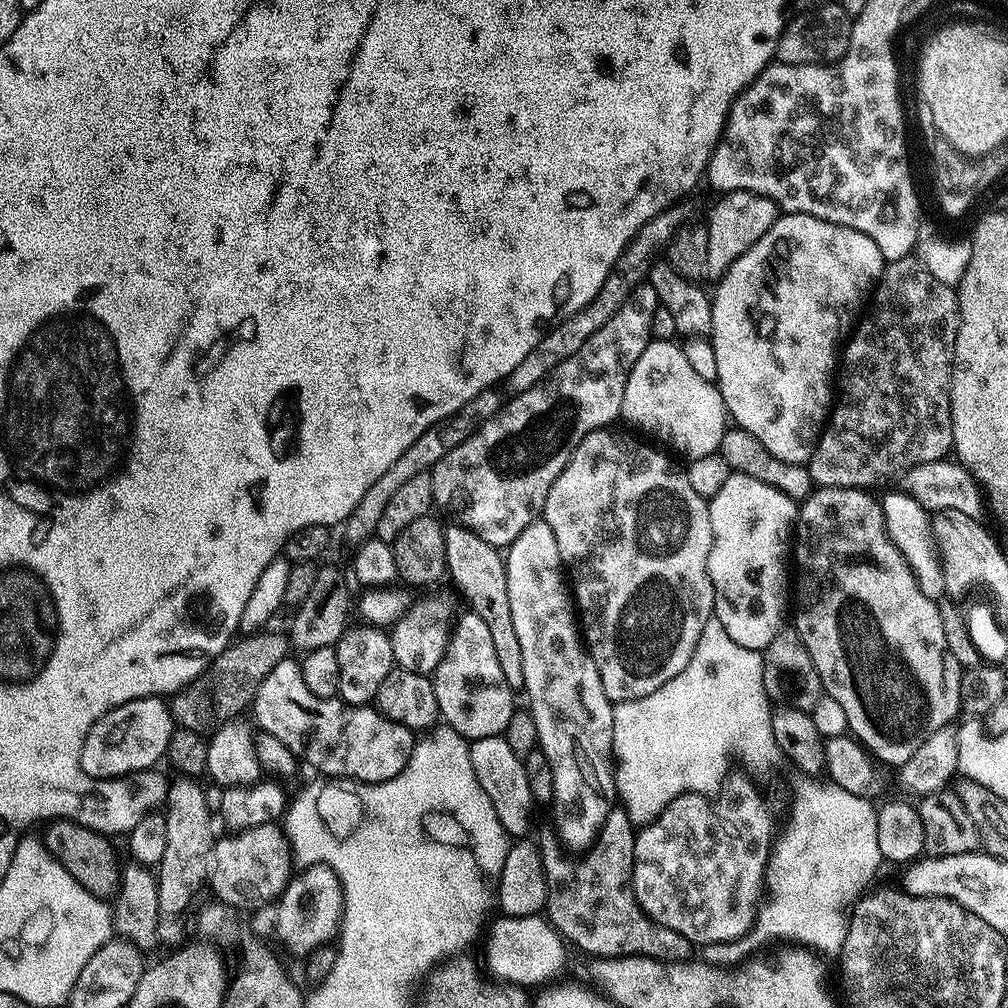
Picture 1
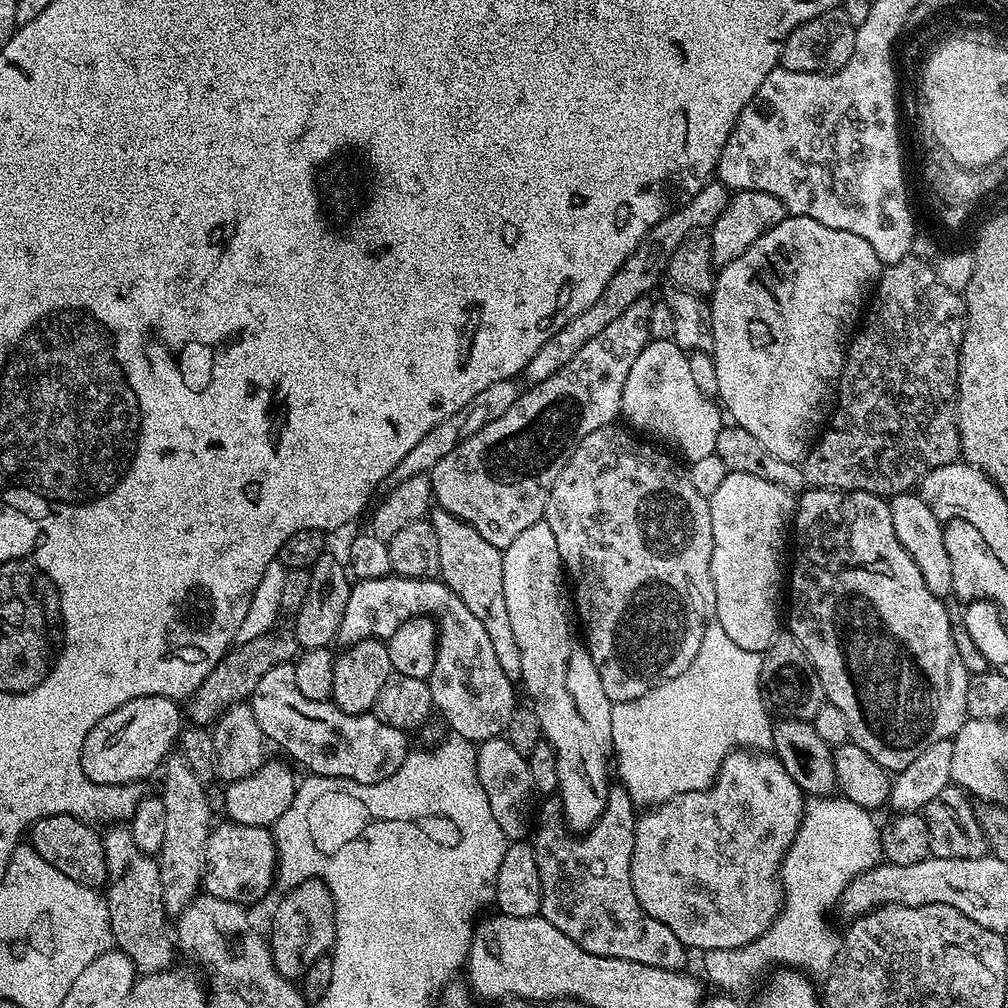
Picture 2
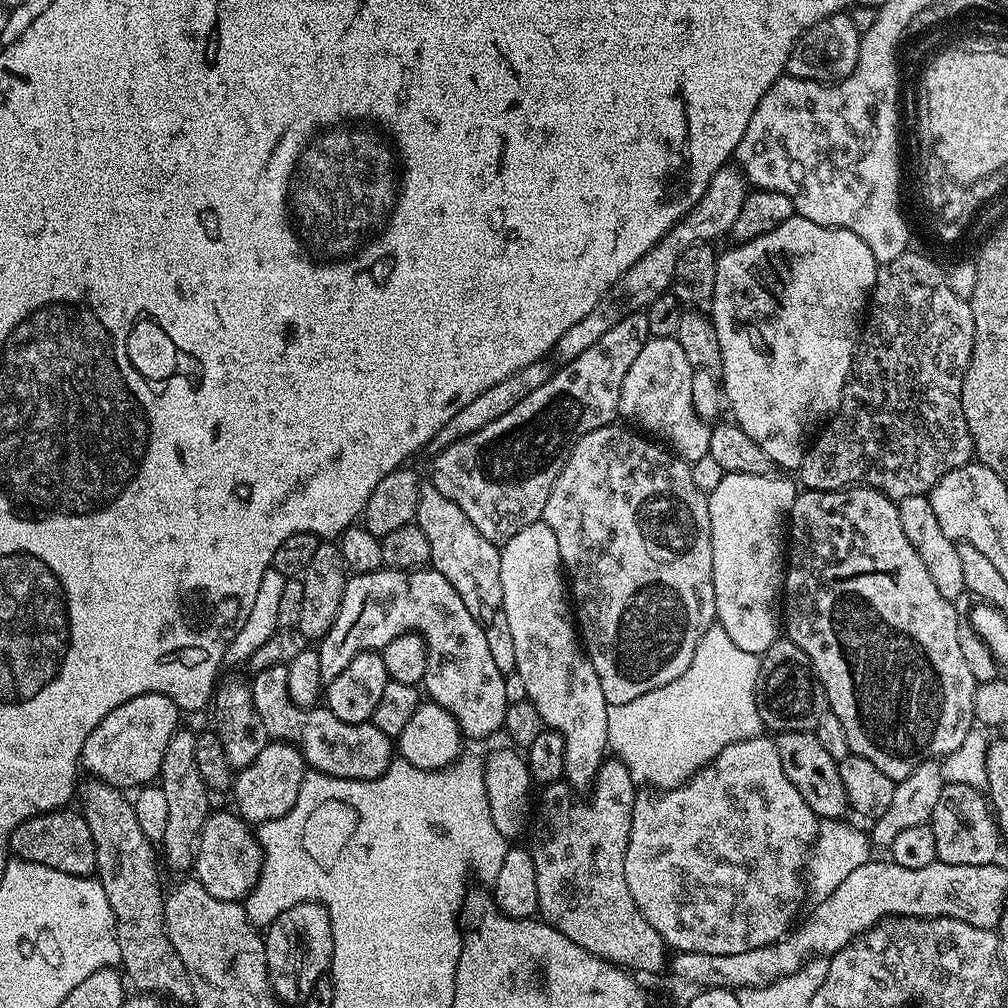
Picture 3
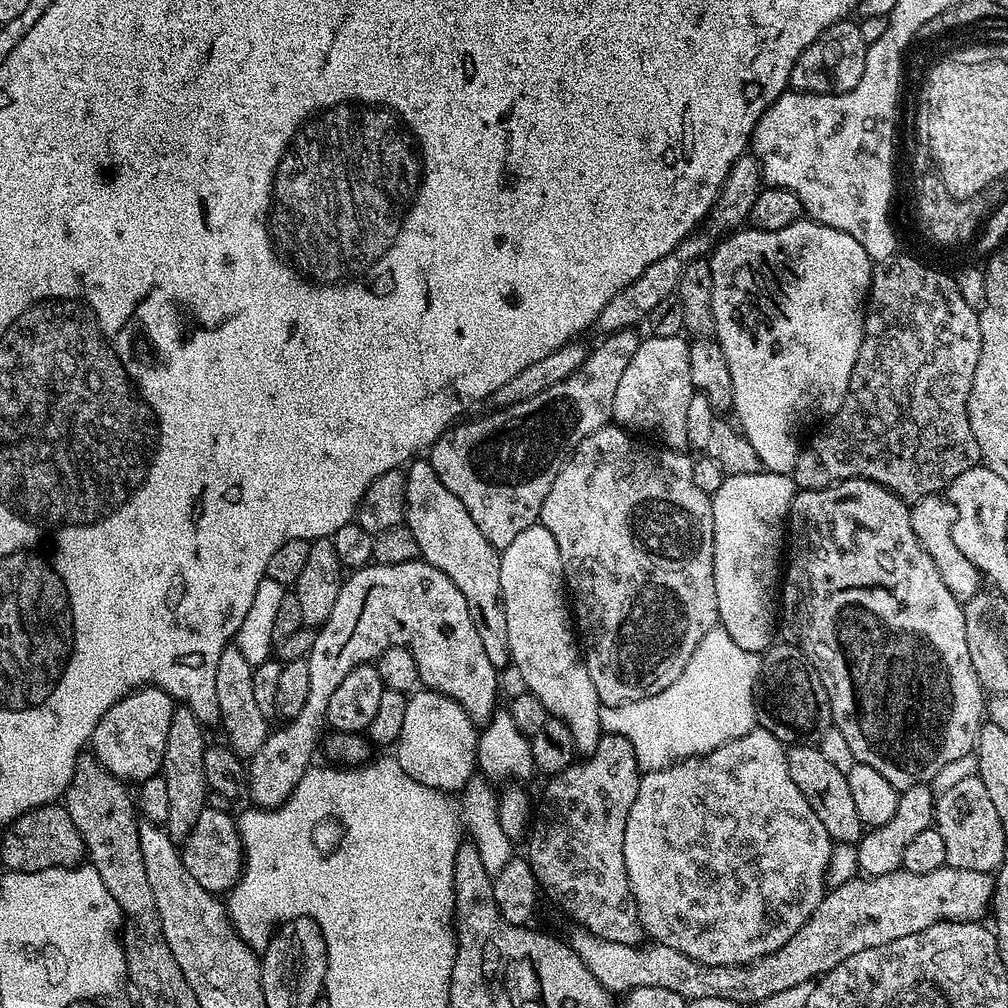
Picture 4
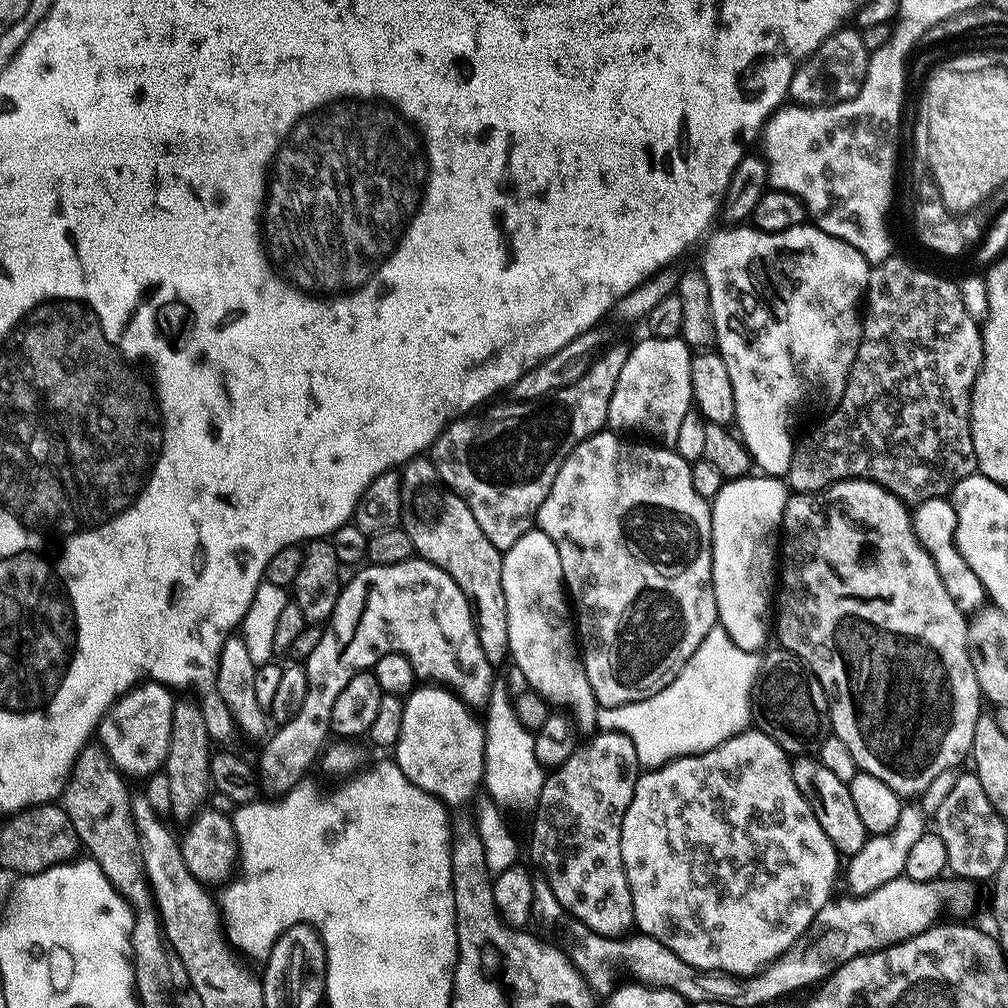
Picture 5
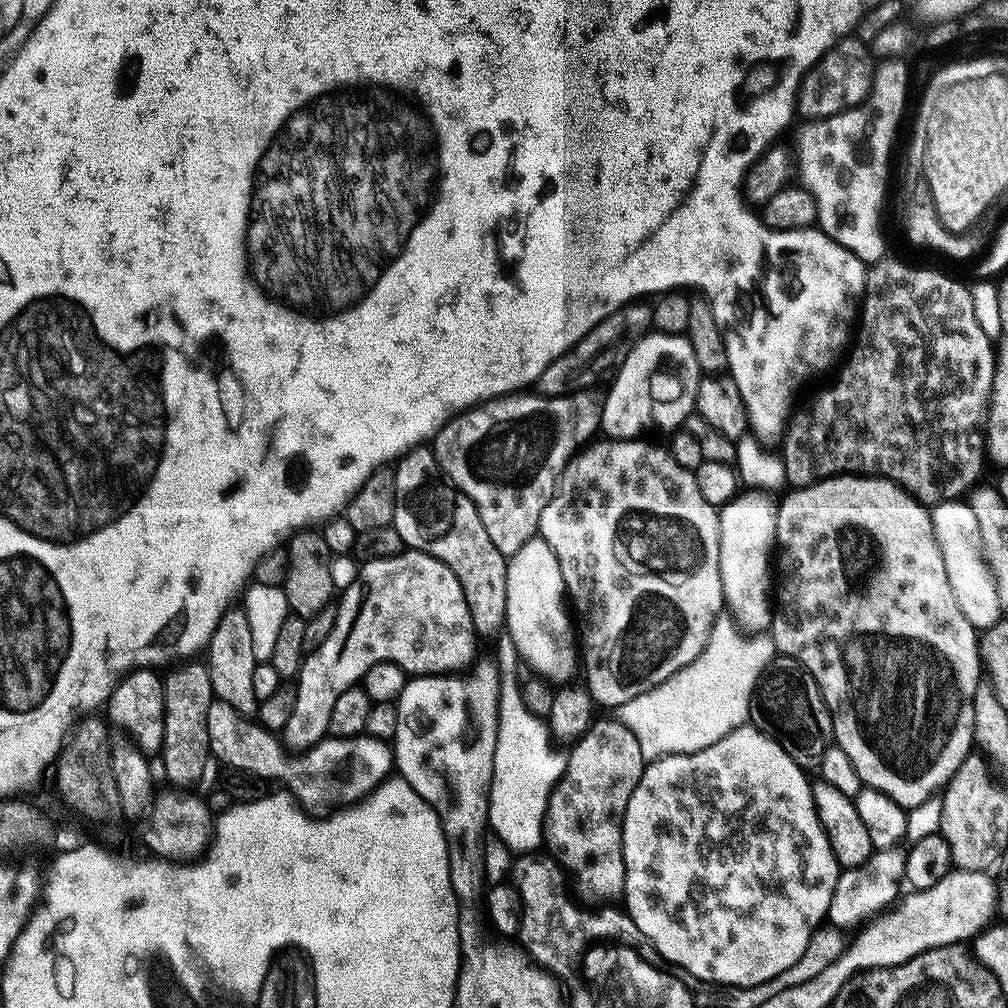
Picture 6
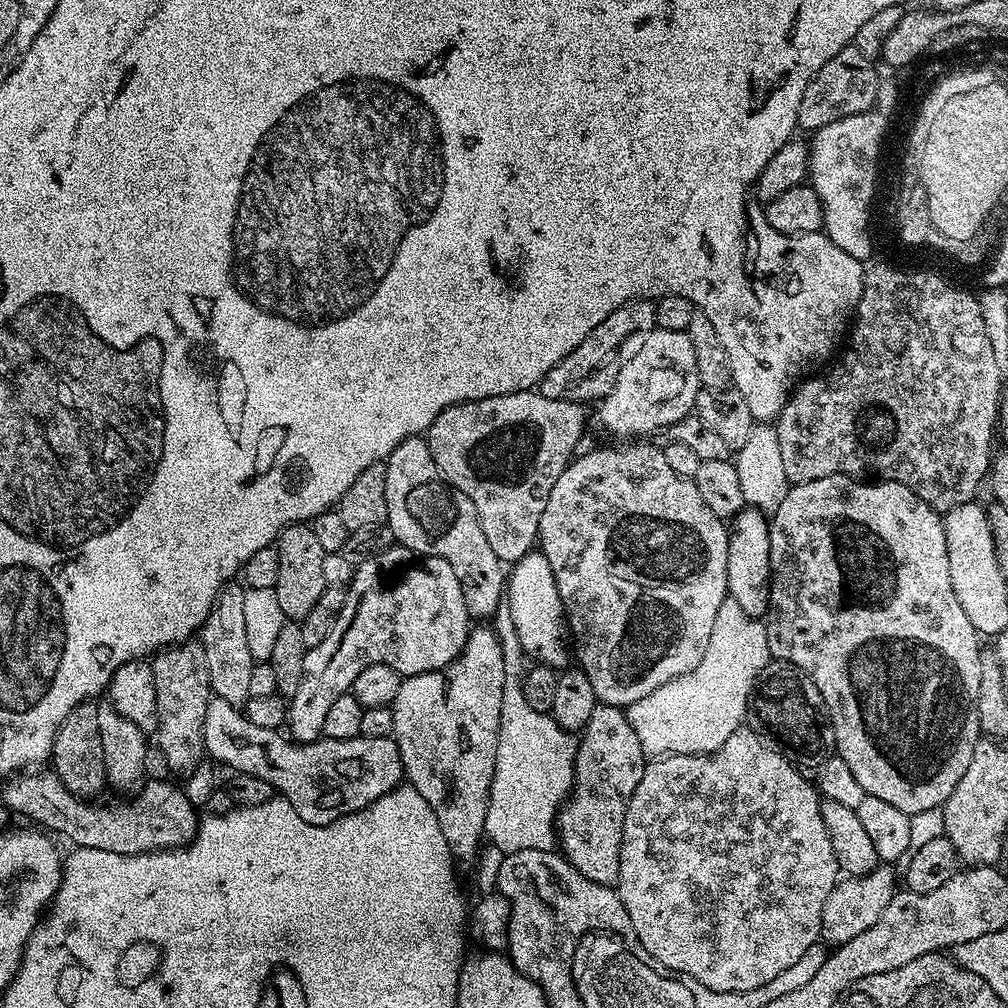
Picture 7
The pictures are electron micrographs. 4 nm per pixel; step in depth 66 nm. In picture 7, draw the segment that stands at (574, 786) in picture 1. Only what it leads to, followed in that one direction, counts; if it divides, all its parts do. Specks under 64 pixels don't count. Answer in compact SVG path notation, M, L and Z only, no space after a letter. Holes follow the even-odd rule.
M533 550L516 561L506 580L506 608L512 611L512 624L516 627L514 636L525 653L537 652L539 663L547 664L553 670L569 667L570 648L564 645L564 636L556 621L556 611L559 613L562 608L560 591L556 588L556 576L543 551Z

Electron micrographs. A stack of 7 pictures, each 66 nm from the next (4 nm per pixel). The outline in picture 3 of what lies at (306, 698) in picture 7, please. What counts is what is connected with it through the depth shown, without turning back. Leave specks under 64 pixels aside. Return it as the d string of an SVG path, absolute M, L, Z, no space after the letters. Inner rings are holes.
M383 567L378 572L353 575L344 587L342 606L338 618L334 618L334 626L330 626L328 633L318 641L322 678L326 682L338 678L355 655L383 650L390 642L394 642L394 638L407 632L416 632L424 639L428 657L422 688L427 699L450 713L469 741L484 742L487 736L494 735L496 731L499 733L504 727L510 703L508 684L504 681L507 680L505 673L498 670L498 665L486 646L486 634L478 626L470 610L466 610L466 605L462 603L462 598L458 598L454 586L450 586L450 582L446 582L446 578L442 578L442 574L434 570L400 572L397 568ZM272 740L264 750L245 768L235 773L230 796L236 799L235 811L240 819L253 826L282 818L298 802L298 790L306 775L304 756L295 744L286 744L282 740Z

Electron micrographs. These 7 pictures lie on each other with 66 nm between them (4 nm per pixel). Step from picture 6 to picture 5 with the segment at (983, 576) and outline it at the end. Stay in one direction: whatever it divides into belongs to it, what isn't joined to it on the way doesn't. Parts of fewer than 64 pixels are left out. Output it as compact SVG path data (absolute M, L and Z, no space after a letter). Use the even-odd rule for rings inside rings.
M935 496L932 500L917 504L911 513L911 518L920 545L930 554L942 578L942 586L946 586L946 594L954 598L954 606L958 606L958 610L966 614L979 612L985 607L986 593L982 582L978 580L978 574L974 574L974 570L970 568L956 545L956 511L951 499Z

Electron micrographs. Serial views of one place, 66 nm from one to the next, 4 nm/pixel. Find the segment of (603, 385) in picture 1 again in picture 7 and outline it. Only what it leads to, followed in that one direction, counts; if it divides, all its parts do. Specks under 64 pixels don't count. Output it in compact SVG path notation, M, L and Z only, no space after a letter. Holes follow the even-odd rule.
M536 390L511 392L450 407L428 427L428 449L438 470L447 483L462 490L462 494L474 502L486 542L490 542L494 554L498 554L505 565L515 565L533 551L540 535L542 510L546 510L546 502L550 502L550 490L554 490L554 482L558 482L562 470L573 459L576 443L584 432L584 408L583 403L551 400Z

